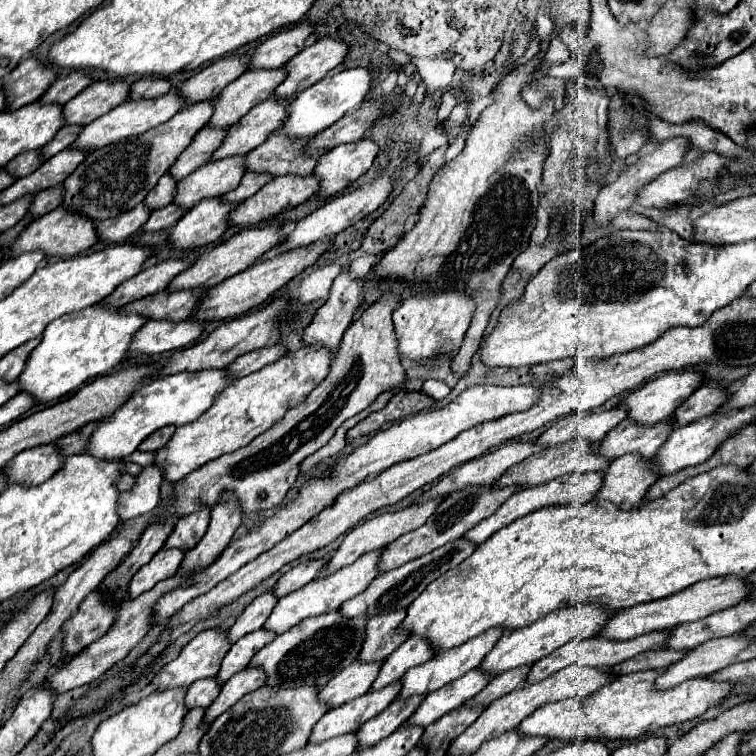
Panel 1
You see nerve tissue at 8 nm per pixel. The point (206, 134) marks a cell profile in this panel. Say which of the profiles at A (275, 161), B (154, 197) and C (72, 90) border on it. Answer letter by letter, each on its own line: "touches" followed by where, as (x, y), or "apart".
A: apart
B: touches (170, 178)
C: apart

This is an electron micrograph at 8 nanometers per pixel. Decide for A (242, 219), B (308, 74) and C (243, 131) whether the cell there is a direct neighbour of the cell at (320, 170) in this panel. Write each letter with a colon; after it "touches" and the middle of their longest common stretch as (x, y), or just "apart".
A: touches (318, 183)
B: apart
C: apart

